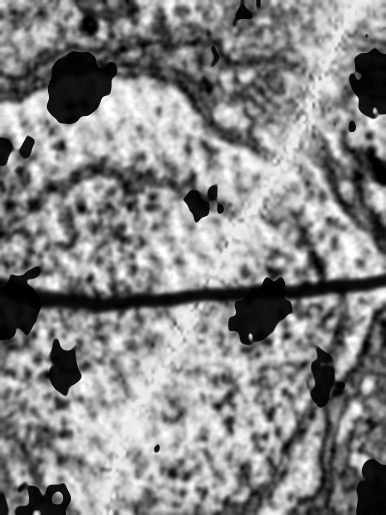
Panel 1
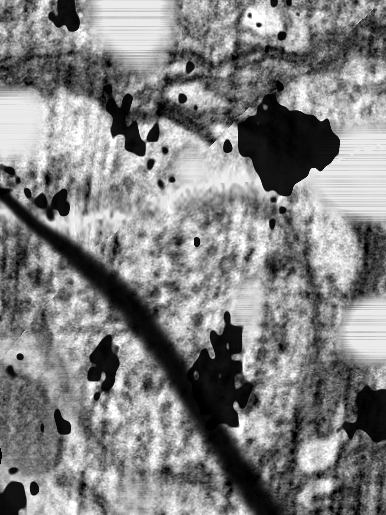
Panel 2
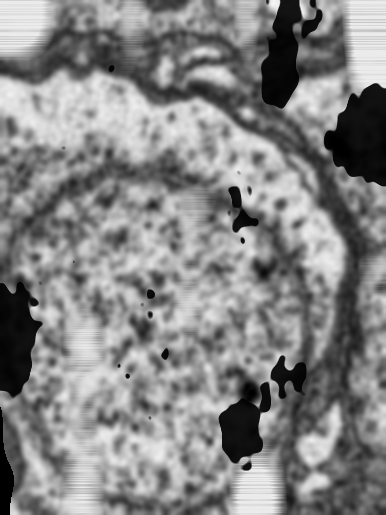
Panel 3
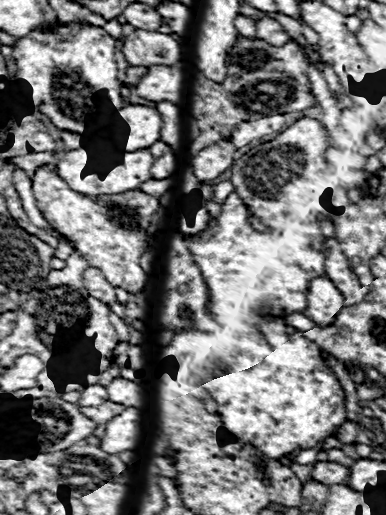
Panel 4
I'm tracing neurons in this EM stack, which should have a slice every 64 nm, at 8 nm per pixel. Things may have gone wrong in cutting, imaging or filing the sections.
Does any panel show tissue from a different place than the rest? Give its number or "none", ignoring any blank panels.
4

